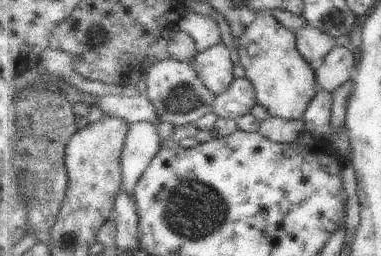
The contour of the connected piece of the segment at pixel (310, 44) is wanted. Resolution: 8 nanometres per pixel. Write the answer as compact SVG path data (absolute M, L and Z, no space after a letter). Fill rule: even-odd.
M308 24L306 28L300 28L300 30L296 31L300 52L304 54L304 58L317 71L326 62L326 56L336 48L338 40L336 40L335 36L320 30L312 24Z

